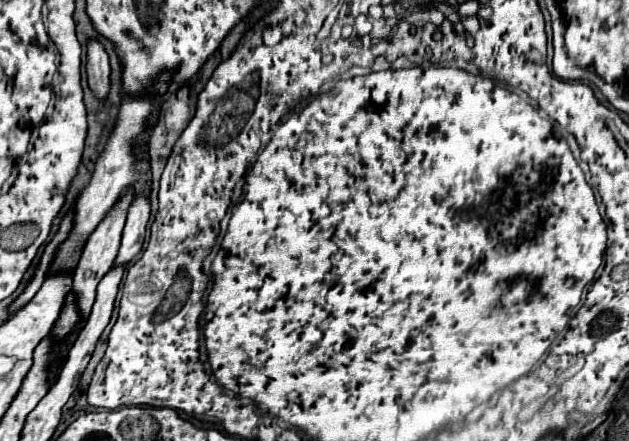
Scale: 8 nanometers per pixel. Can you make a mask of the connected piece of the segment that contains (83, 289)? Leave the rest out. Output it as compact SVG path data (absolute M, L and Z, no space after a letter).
M125 188L119 196L119 200L113 204L113 208L105 214L105 218L101 220L101 224L95 228L95 232L91 232L85 248L83 248L83 256L79 258L79 264L75 268L75 276L73 276L73 292L79 296L79 308L83 310L83 320L79 322L79 328L83 328L85 320L87 320L87 312L91 312L91 304L95 300L95 288L99 284L99 280L105 276L105 272L115 264L117 252L119 252L119 244L121 244L121 234L125 228L125 220L127 220L127 210L129 204L133 200L133 188Z

